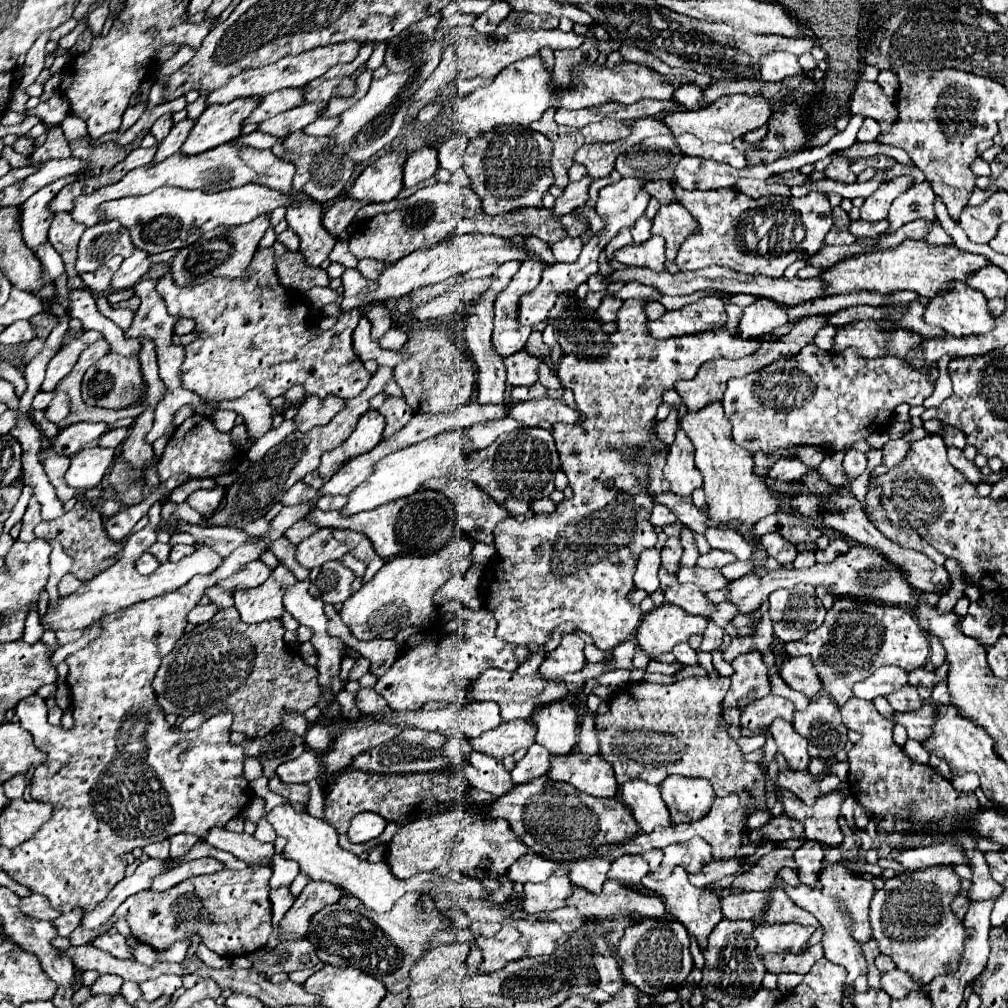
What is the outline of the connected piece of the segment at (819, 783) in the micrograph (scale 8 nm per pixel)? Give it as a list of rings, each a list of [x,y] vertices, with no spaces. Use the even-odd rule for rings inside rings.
[[[780,753],[776,755],[776,761],[780,765],[780,775],[778,775],[780,787],[796,793],[806,805],[814,805],[818,797],[832,793],[840,785],[840,779],[836,775],[814,779],[808,771],[792,771],[790,767],[786,767],[784,757]]]

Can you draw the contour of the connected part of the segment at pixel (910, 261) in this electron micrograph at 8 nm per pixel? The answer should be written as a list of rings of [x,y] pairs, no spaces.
[[[906,241],[890,249],[874,249],[862,253],[852,259],[844,259],[844,263],[836,263],[836,267],[820,273],[824,281],[824,291],[828,295],[852,293],[852,291],[882,291],[890,293],[896,289],[916,291],[918,295],[932,297],[936,291],[942,291],[950,285],[950,281],[964,281],[972,271],[986,267],[990,261],[984,255],[974,255],[960,251],[958,247],[936,247],[926,241]]]

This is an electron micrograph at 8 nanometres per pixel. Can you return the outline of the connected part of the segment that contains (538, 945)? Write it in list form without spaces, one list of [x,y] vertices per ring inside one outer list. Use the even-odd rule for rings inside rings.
[[[544,923],[544,925],[520,925],[520,943],[528,945],[526,955],[536,957],[536,955],[550,955],[556,949],[556,943],[566,941],[566,933],[558,925]]]

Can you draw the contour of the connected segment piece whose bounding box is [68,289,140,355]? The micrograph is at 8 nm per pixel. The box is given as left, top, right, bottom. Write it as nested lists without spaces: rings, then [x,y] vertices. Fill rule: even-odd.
[[[74,289],[68,293],[68,307],[70,307],[70,315],[82,321],[84,329],[94,329],[100,331],[108,341],[112,351],[120,353],[120,355],[132,355],[140,351],[140,343],[136,339],[126,339],[124,331],[110,321],[108,317],[104,317],[96,303],[94,297],[84,291],[84,289]]]

